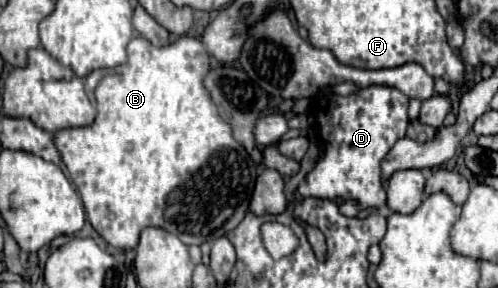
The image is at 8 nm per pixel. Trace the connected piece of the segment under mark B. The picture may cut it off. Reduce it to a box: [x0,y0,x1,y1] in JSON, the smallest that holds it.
[53,36,257,250]

